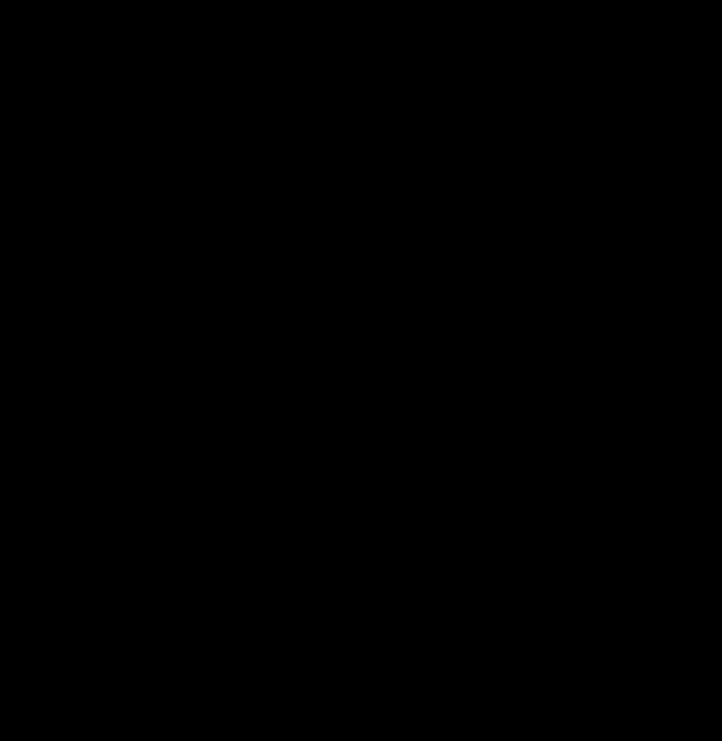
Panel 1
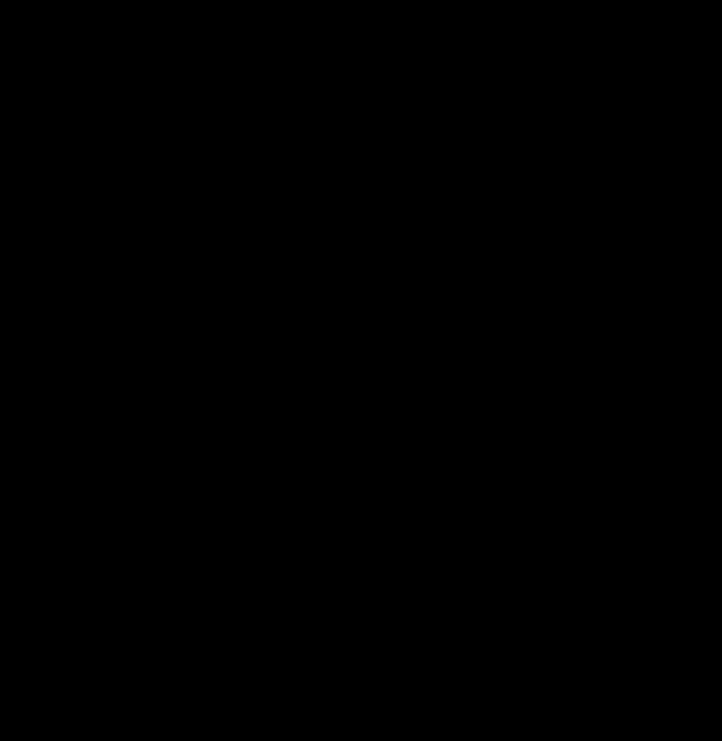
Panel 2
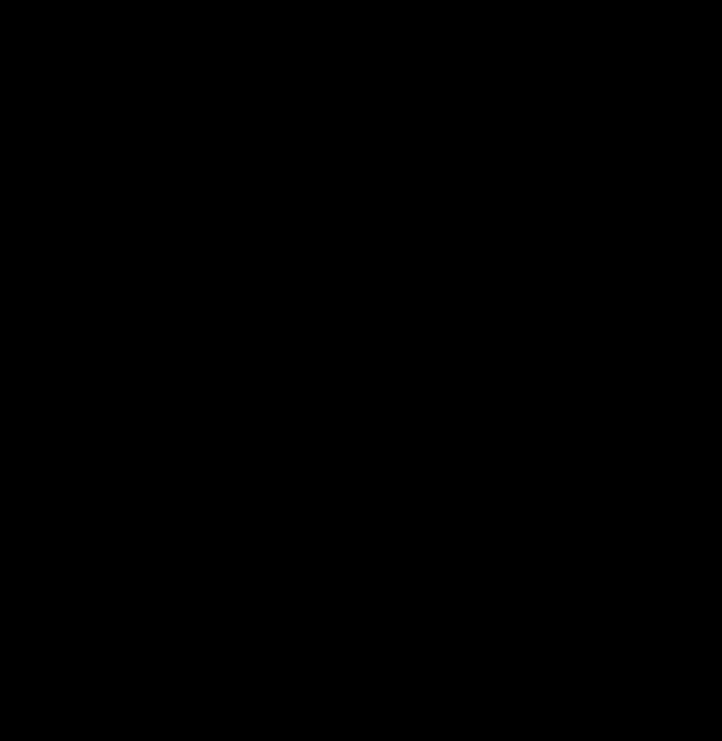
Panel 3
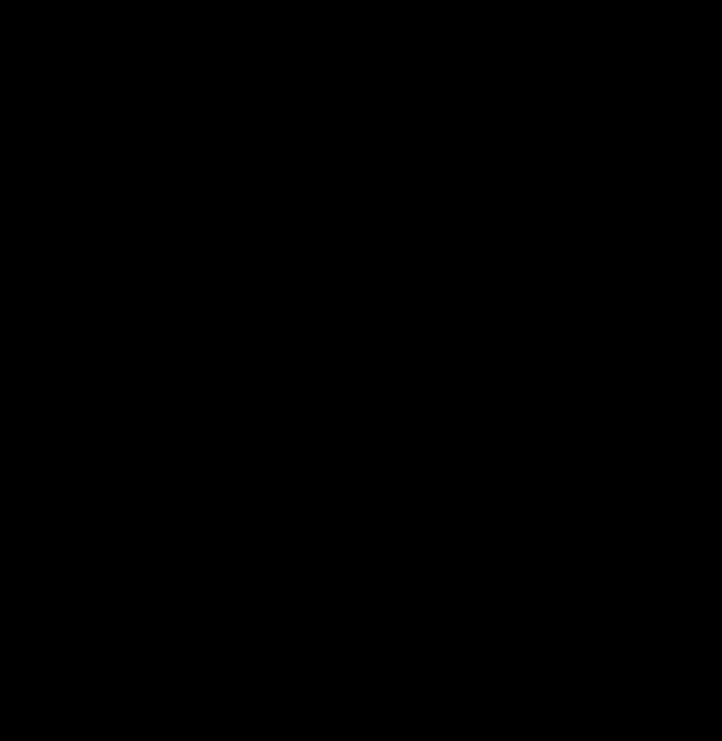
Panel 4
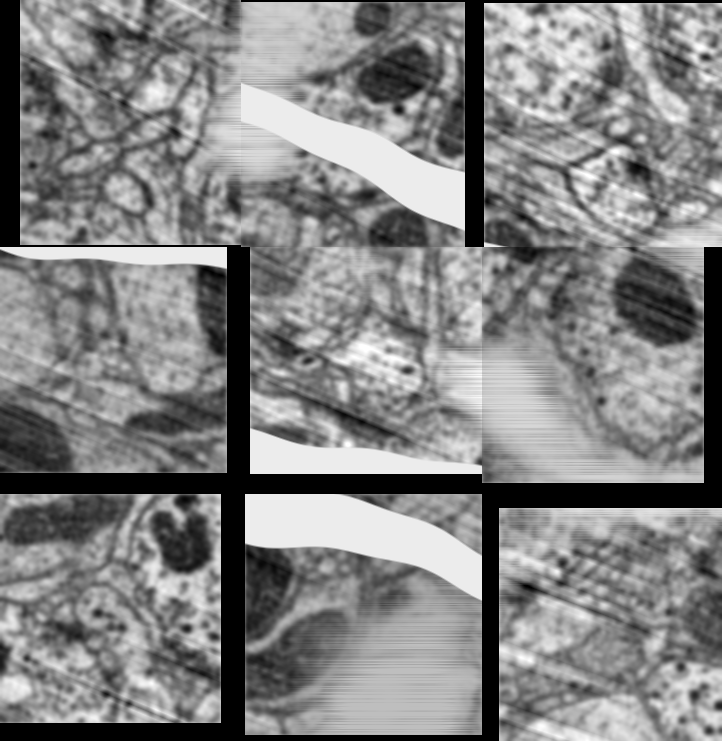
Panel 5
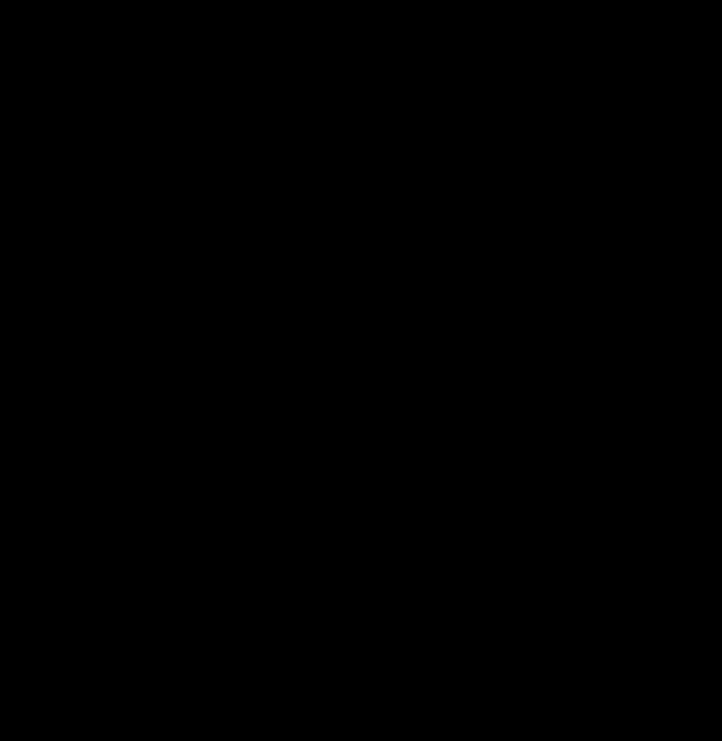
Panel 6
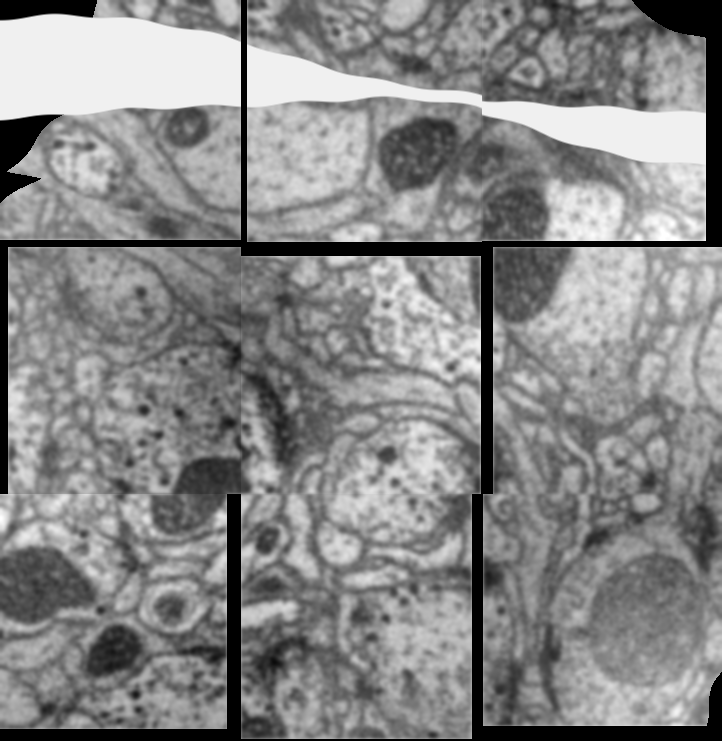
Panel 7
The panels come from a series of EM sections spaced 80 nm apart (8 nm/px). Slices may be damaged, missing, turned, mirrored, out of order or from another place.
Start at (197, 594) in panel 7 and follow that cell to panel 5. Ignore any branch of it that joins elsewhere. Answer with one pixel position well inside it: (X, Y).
(231, 66)

